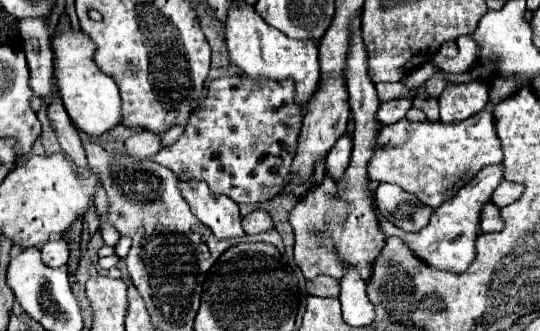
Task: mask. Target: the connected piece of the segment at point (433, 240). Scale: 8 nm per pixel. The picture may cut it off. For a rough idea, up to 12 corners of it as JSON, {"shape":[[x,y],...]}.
{"shape":[[484,167],[422,231],[380,219],[428,265],[462,273],[474,259],[478,215],[504,179]]}

